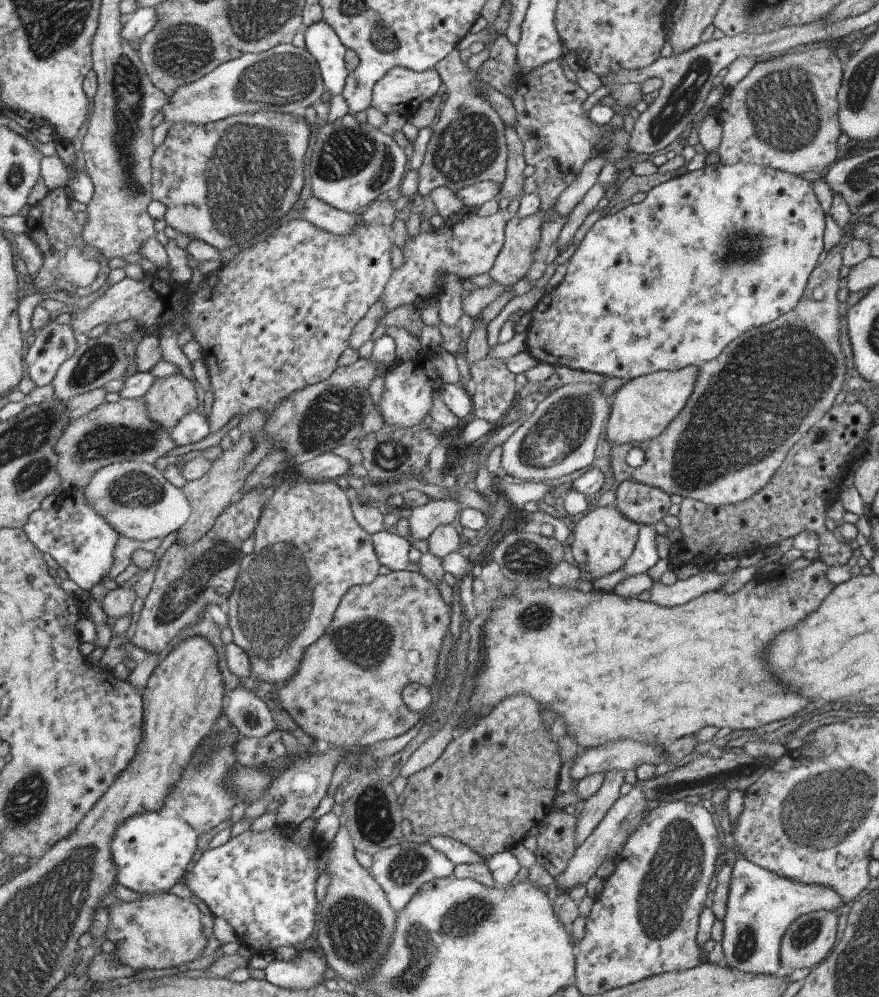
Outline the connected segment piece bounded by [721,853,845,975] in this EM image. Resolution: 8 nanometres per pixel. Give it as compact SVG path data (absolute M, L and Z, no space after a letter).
M741 853L732 858L726 909L722 918L722 964L741 974L775 975L782 971L778 960L781 937L787 927L805 913L819 909L839 911L845 904L824 886L789 880L750 863Z

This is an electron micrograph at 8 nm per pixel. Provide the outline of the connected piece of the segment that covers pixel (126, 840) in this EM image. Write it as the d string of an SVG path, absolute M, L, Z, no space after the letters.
M141 813L116 827L110 842L110 853L116 866L116 882L133 892L167 891L189 869L196 847L197 832L176 814Z

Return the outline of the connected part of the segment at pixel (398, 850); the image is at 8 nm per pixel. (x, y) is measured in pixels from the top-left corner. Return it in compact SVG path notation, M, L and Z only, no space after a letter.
M402 841L374 854L368 867L369 874L382 888L387 902L395 911L401 910L422 884L449 877L453 869L454 864L429 844L417 845Z

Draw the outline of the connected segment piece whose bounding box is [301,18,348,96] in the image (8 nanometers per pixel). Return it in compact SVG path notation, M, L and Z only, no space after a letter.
M322 18L301 29L304 48L315 59L325 90L333 95L342 91L347 69L344 63L346 48L335 31Z

